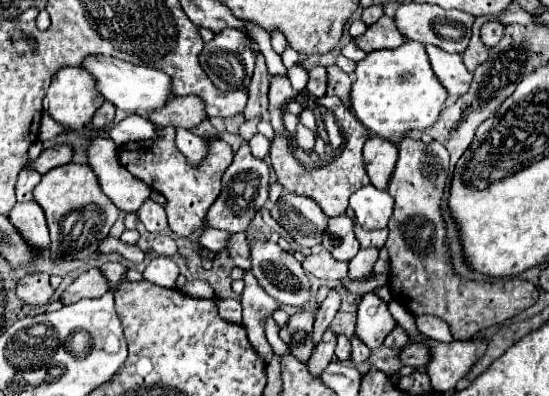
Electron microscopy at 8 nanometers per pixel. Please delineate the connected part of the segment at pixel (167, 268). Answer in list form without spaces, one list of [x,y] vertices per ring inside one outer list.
[[[157,256],[147,264],[143,276],[145,276],[145,280],[149,280],[149,282],[153,282],[157,286],[175,288],[175,282],[177,282],[177,276],[179,276],[179,268],[169,256]]]

